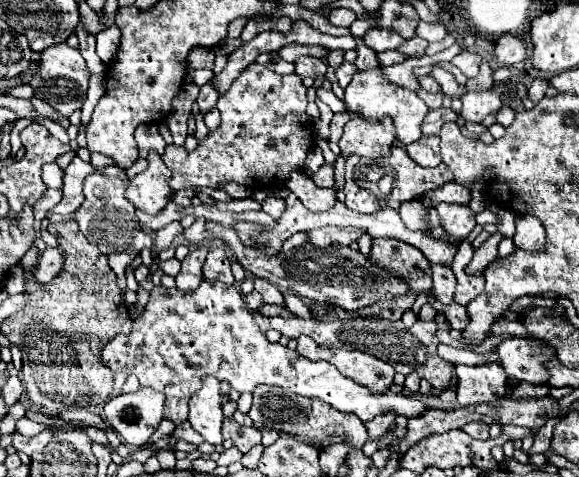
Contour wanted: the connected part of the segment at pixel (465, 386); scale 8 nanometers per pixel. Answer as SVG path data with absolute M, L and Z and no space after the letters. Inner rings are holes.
M457 365L457 401L459 405L495 403L507 395L507 377L501 365Z

